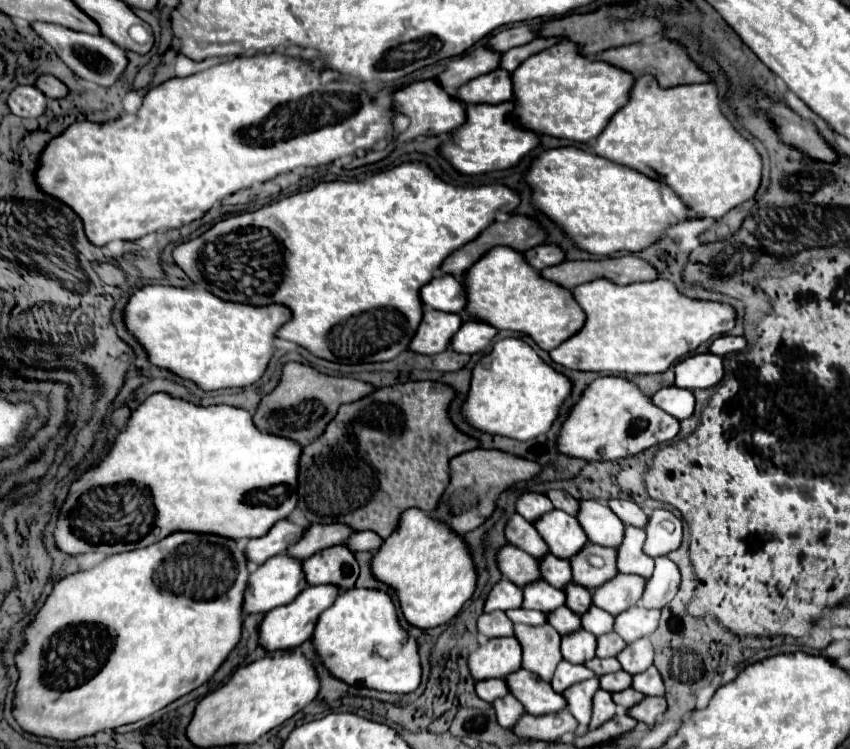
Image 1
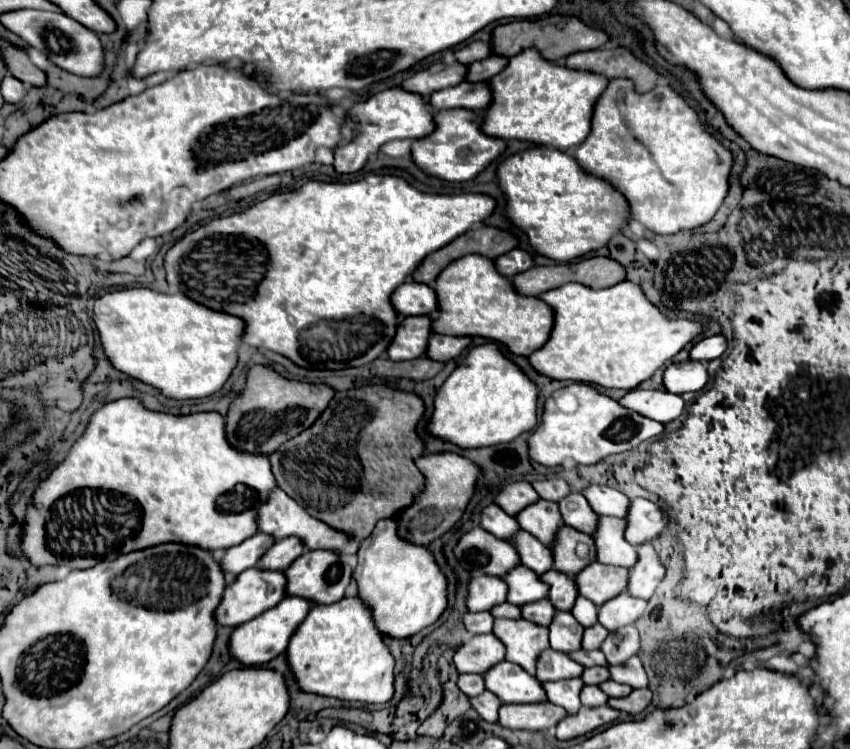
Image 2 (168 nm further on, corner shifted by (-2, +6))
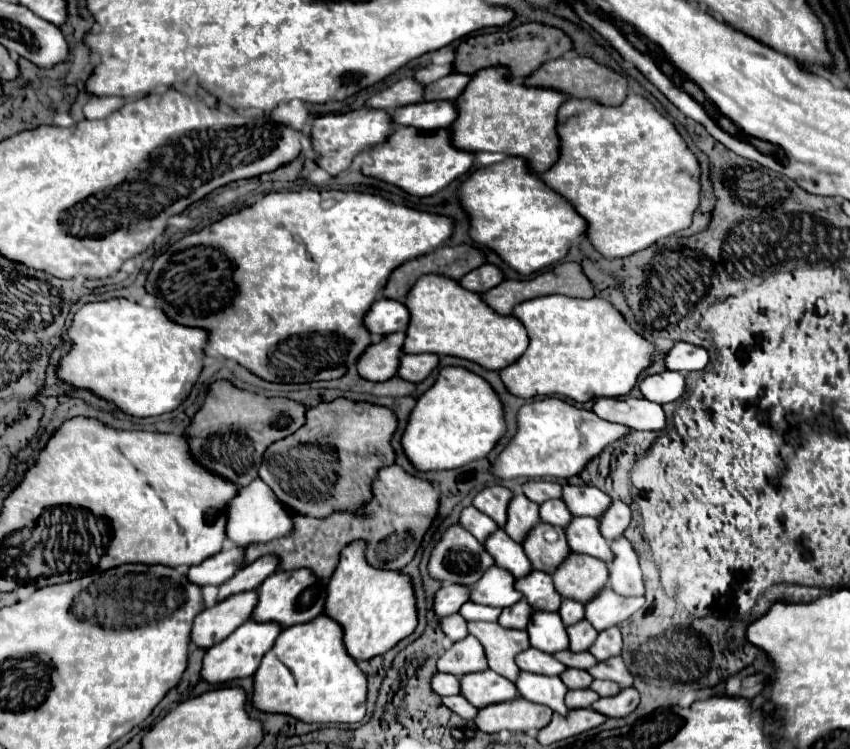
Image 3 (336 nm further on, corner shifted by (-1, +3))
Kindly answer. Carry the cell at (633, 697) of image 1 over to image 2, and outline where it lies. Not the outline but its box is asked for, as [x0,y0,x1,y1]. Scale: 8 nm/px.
[600,682,632,696]

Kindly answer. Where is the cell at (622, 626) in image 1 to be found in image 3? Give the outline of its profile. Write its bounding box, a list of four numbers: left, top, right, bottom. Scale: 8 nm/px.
[585,587,643,631]

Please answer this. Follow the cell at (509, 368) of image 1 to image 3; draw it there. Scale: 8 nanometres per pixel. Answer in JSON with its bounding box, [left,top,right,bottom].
[401,367,505,471]

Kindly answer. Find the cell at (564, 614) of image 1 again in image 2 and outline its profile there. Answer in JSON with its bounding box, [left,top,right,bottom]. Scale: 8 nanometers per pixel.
[522,600,556,626]

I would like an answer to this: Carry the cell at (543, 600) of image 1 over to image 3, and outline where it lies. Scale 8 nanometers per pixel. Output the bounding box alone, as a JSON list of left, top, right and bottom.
[469,567,523,607]

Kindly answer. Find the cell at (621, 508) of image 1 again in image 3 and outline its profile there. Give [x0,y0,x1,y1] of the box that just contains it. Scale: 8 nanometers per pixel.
[561,485,611,517]

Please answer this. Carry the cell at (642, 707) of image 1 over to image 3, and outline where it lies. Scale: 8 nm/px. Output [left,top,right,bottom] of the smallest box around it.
[591,687,639,717]

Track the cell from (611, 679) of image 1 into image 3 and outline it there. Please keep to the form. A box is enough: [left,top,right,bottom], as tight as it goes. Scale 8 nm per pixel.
[559,669,593,689]

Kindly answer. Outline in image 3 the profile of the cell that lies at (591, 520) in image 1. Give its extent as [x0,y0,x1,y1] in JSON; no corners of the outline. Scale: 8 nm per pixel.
[539,499,573,527]

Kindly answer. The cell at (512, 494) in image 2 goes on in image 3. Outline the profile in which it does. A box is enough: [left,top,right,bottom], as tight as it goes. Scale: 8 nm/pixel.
[473,485,513,527]

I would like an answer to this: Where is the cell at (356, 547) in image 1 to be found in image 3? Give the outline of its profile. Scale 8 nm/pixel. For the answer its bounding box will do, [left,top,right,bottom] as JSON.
[227,479,293,545]

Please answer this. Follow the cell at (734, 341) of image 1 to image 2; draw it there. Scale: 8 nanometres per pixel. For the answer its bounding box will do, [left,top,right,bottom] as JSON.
[690,334,728,362]

